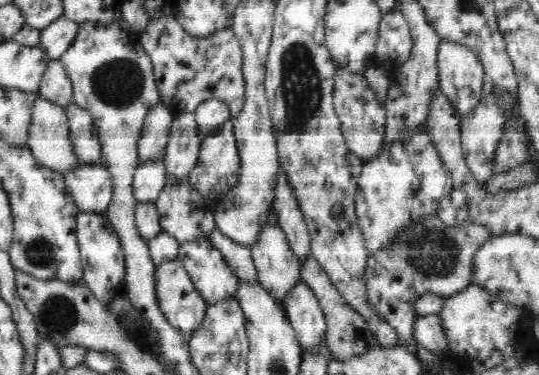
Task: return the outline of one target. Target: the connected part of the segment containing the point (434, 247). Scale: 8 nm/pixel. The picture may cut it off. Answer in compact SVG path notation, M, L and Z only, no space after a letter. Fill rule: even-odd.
M437 215L430 216L424 223L418 223L416 227L401 237L392 255L387 255L386 251L382 251L368 256L365 271L367 303L375 315L383 320L383 323L395 329L397 341L400 344L410 340L415 342L413 327L418 315L413 311L413 301L428 292L448 298L456 295L457 292L464 292L471 283L474 254L484 242L492 238L490 230L471 220L466 220L457 226L446 226Z

